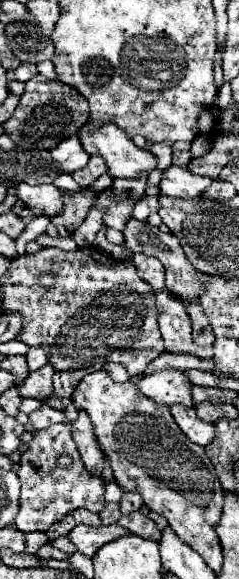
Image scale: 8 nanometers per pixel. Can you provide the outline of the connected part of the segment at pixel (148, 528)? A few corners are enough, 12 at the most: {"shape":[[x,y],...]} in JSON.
{"shape":[[142,512],[122,516],[118,524],[136,536],[156,540],[158,526]]}

